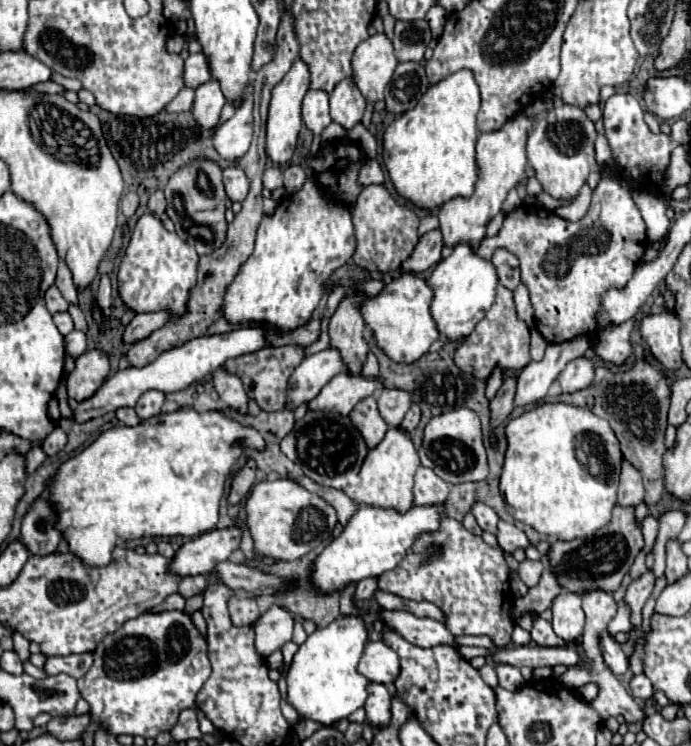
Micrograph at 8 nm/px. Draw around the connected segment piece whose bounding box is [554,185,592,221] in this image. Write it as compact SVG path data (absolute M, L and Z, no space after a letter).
M584 185L580 189L580 195L570 203L570 205L564 205L564 207L558 207L554 213L566 221L580 221L588 207L590 207L590 197L592 197L592 189L588 185Z

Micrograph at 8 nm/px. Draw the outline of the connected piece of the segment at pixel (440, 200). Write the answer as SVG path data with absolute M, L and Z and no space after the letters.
M462 69L438 85L432 85L418 105L404 115L400 115L384 131L384 165L400 197L412 201L420 209L436 209L454 197L470 197L478 181L478 167L474 159L474 145L480 135L476 129L476 113L480 109L480 91L474 75L468 69Z

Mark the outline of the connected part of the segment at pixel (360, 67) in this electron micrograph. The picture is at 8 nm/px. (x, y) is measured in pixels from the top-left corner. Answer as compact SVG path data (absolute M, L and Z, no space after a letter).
M384 33L372 35L356 47L352 55L352 79L368 103L384 99L384 89L396 65L394 49Z

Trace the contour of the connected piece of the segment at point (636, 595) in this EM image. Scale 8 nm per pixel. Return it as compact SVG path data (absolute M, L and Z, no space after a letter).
M646 571L640 579L632 581L632 585L628 587L626 595L624 595L624 603L630 607L630 631L628 631L628 641L622 643L622 649L626 653L626 657L630 659L632 653L634 653L634 645L636 641L642 637L642 607L644 603L648 601L652 589L654 589L654 583L656 583L656 577L652 571Z

